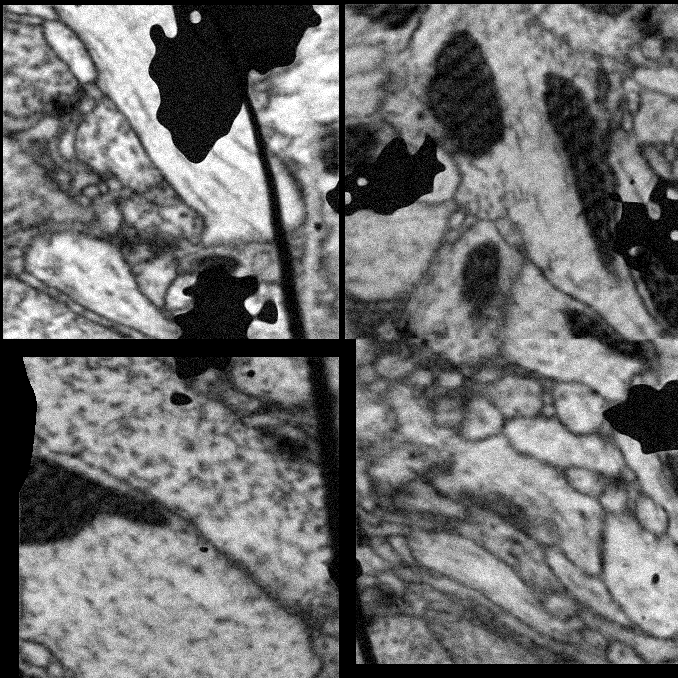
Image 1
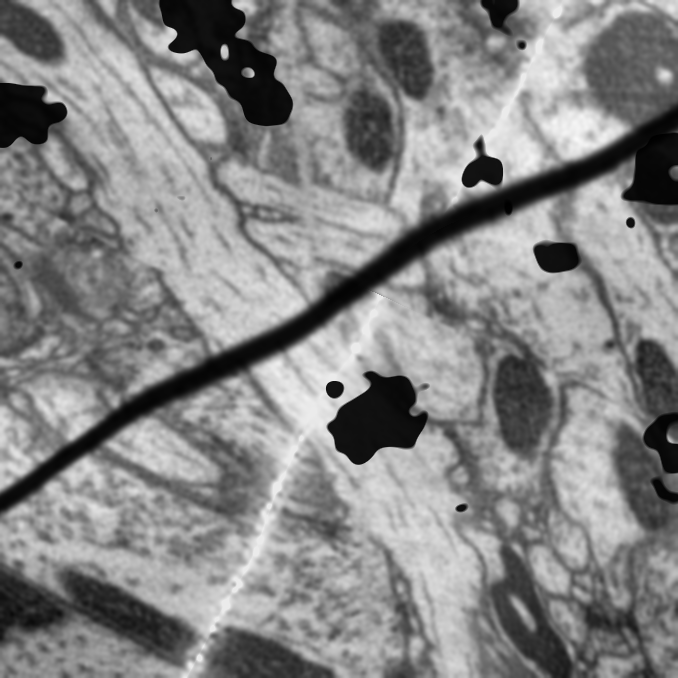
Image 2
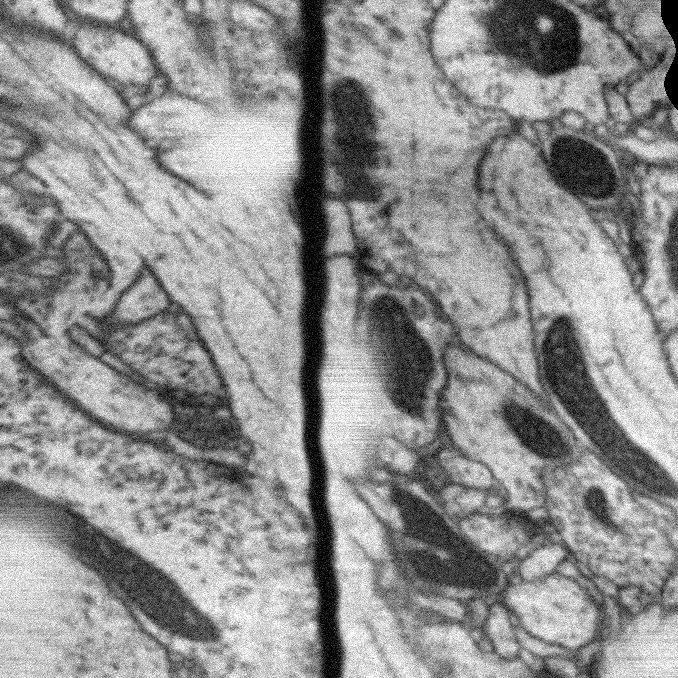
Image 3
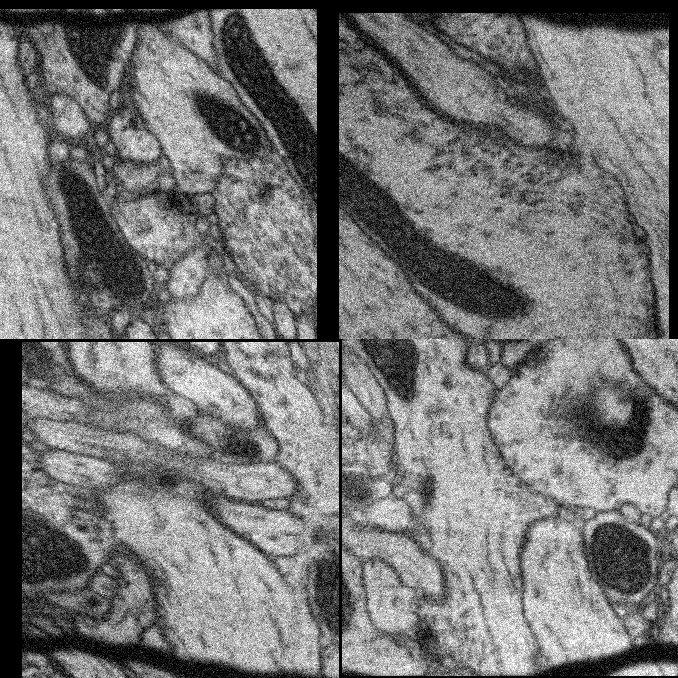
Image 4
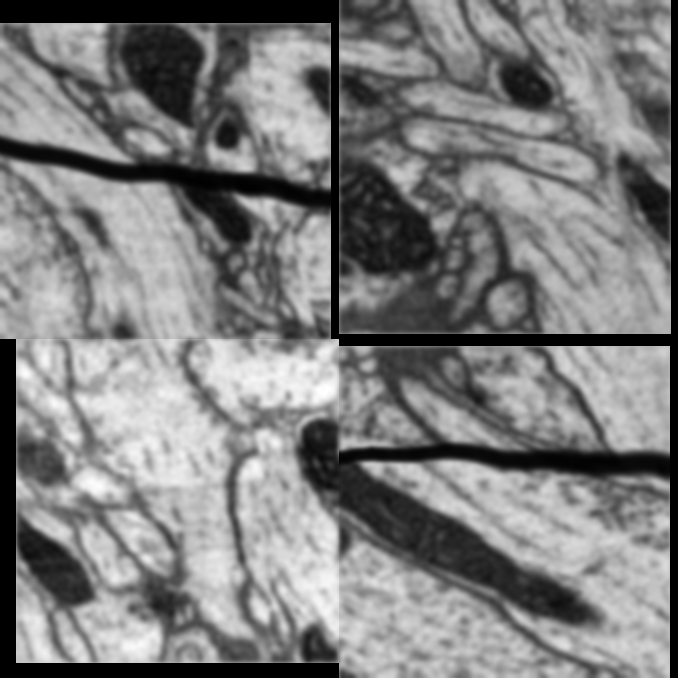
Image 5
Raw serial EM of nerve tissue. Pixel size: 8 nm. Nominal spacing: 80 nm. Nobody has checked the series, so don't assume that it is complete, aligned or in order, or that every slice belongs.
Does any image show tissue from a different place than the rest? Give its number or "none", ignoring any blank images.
none

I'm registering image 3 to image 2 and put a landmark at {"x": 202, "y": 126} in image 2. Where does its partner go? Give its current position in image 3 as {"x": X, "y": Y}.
{"x": 131, "y": 77}

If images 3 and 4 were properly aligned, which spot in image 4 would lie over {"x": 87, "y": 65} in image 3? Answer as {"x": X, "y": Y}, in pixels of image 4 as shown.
{"x": 180, "y": 406}

